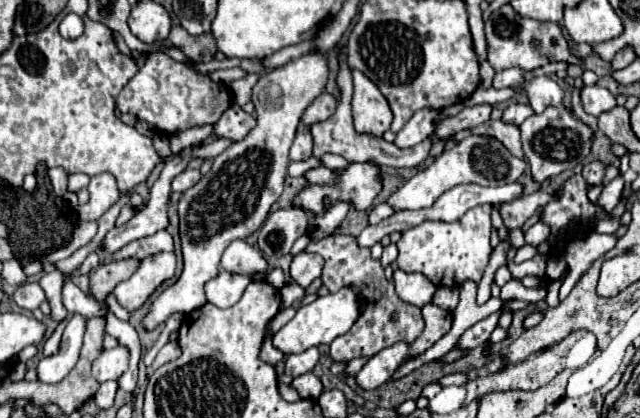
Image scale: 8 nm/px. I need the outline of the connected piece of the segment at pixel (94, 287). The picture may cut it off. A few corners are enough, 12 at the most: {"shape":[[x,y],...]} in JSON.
{"shape":[[136,259],[100,265],[90,275],[90,293],[104,301],[138,267]]}

